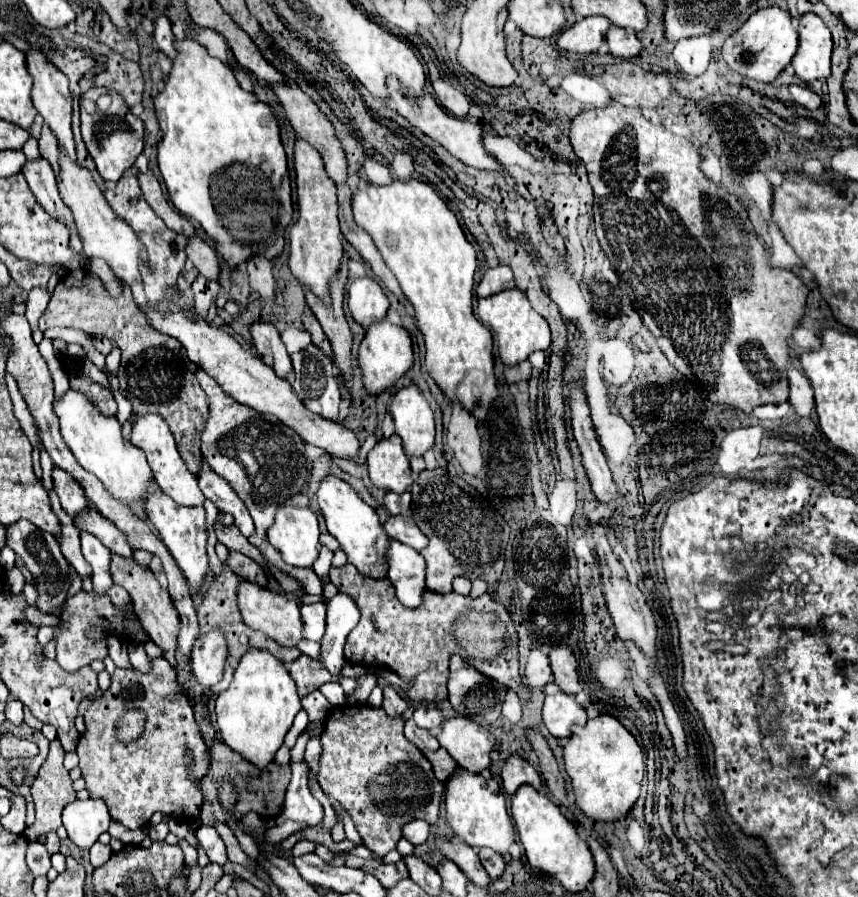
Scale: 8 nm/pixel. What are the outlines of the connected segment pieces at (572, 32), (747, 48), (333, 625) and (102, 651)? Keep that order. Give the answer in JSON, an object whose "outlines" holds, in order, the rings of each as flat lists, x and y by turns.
{"outlines":[[[588,17,582,21,576,21,570,29,566,29,556,45,564,51,588,55,596,53,606,43,606,31,610,27,610,21,604,17]],[[764,7,750,15,750,19,726,39,722,55,732,71,746,75,754,81,770,83,792,61,798,49,798,31,792,23,792,15,780,7]],[[338,593,326,603,326,635,322,641,322,661,332,675,338,675,346,663,344,643,348,633,356,627,358,619,360,611,350,595]],[[78,593,76,597,69,597,65,601,64,611,58,615,64,623,58,627,56,637,58,637,58,645,56,645,56,661,60,663,62,669,66,671,78,671,80,667,88,665,92,659,104,659,108,655,106,649,106,639,102,641,88,641,86,639,86,629,90,625,100,625,108,635,124,633,124,621,120,621,120,613,116,613,116,607,112,605,108,595,96,595,96,593]]]}

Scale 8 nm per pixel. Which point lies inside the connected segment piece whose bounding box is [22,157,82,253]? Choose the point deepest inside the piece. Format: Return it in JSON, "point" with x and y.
{"point":[38,173]}

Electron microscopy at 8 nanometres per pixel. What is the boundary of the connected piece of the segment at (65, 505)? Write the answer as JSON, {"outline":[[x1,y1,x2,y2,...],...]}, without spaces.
{"outline":[[54,467,52,479,54,479,54,489,56,489,58,497,60,497,62,509,64,509,72,519,88,513,88,505,86,505,84,491,82,491,82,487,80,487,72,477,68,477,62,469,56,469,56,467]]}

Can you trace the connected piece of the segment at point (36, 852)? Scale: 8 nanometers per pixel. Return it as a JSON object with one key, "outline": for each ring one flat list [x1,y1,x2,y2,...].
{"outline":[[36,841,30,843,30,847,28,847,26,863,28,863,28,867,30,867,34,877,40,877,40,875,44,877,48,873,48,869,52,867,50,865,50,855,48,855,46,847,42,843,36,843]]}

